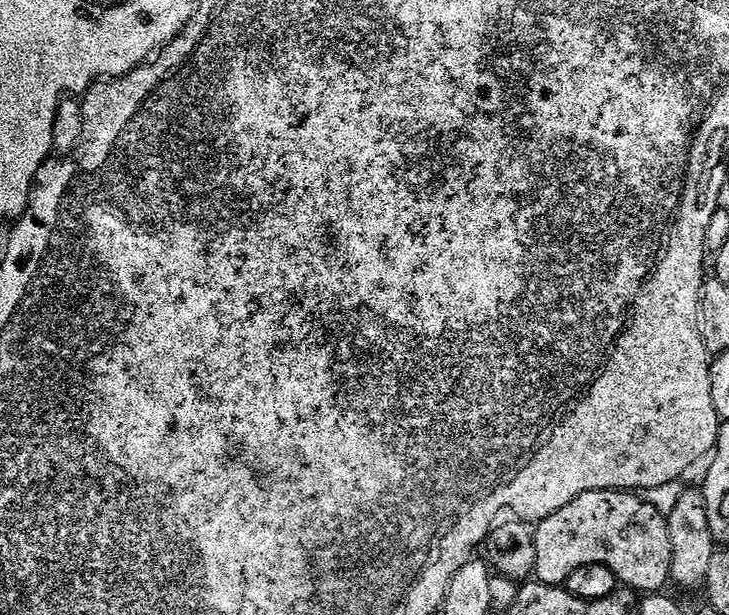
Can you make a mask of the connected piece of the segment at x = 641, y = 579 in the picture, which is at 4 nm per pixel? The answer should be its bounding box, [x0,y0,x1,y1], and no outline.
[534,488,672,594]

